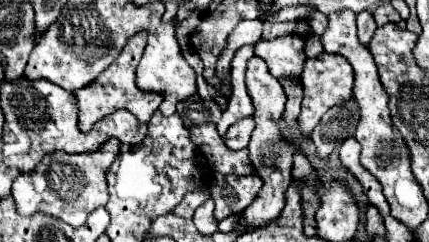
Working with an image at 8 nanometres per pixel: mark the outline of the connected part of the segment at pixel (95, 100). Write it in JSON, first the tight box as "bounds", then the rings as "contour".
{"bounds":[74,35,162,131],"contour":[[[142,35],[132,37],[132,39],[126,43],[126,47],[124,47],[124,51],[120,53],[120,57],[118,57],[102,75],[98,75],[96,81],[92,81],[90,85],[86,85],[86,87],[74,91],[76,105],[78,105],[78,129],[80,129],[80,131],[88,131],[96,121],[104,119],[106,115],[110,115],[110,113],[114,113],[114,111],[118,111],[118,109],[128,109],[130,113],[134,113],[134,115],[138,117],[138,121],[148,123],[150,117],[152,117],[152,113],[160,107],[162,95],[150,95],[150,93],[138,91],[136,81],[134,81],[134,77],[136,77],[136,65],[138,65],[138,61],[140,61],[140,53],[142,53],[140,43],[138,43],[140,37],[142,37]]]}

